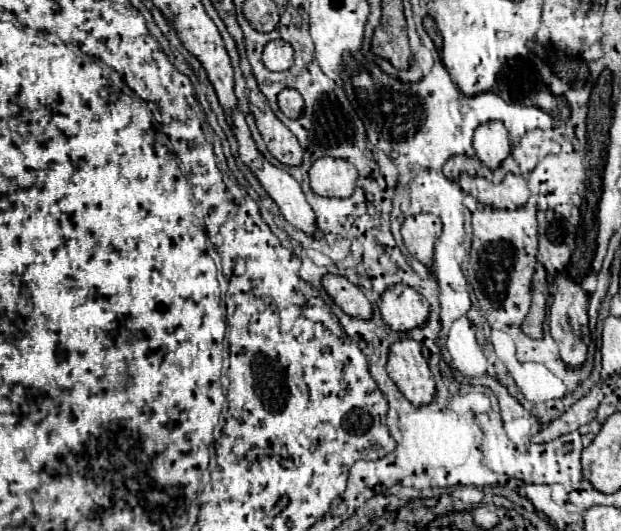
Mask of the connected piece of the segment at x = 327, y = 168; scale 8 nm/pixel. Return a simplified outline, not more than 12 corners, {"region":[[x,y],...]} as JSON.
{"region":[[334,157],[316,159],[308,171],[320,197],[346,199],[358,171]]}

